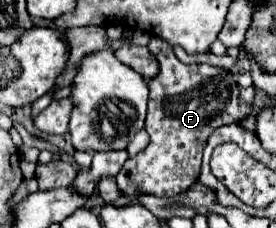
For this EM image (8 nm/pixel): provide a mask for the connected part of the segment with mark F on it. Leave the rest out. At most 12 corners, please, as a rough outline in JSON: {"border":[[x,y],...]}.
{"border":[[158,36],[150,144],[116,180],[170,198],[196,182],[208,136],[246,118],[232,72],[182,64]]}

